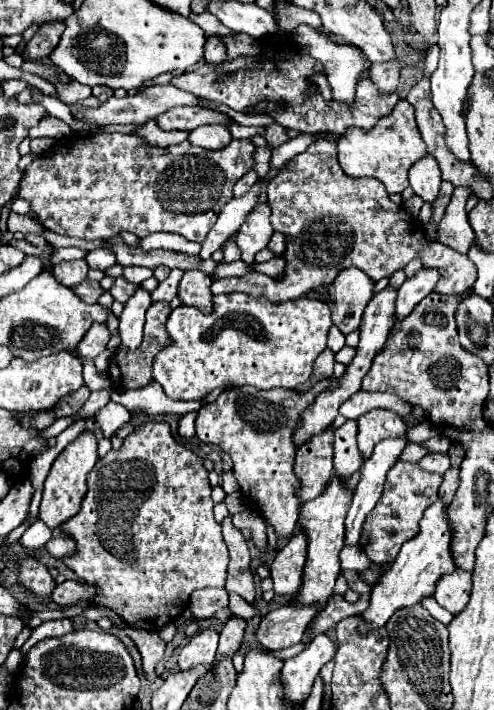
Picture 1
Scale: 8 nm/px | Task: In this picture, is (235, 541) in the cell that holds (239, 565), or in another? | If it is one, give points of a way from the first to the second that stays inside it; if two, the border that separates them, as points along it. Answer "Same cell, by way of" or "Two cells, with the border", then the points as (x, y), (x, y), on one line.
Same cell, by way of (234, 553)

